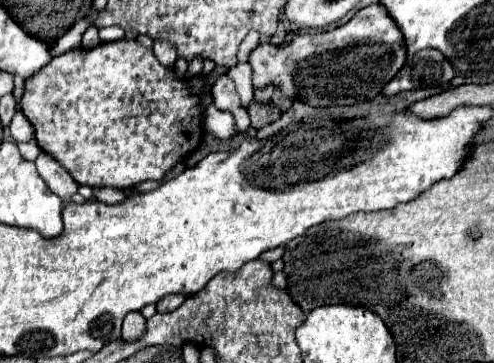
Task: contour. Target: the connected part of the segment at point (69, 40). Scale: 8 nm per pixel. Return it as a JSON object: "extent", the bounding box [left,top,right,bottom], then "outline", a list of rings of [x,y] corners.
{"extent":[50,20,88,56],"outline":[[[78,20],[78,24],[74,24],[74,28],[70,32],[66,32],[66,36],[62,36],[50,50],[52,56],[58,56],[66,50],[74,50],[80,46],[80,38],[82,38],[82,32],[88,28],[88,20]]]}

